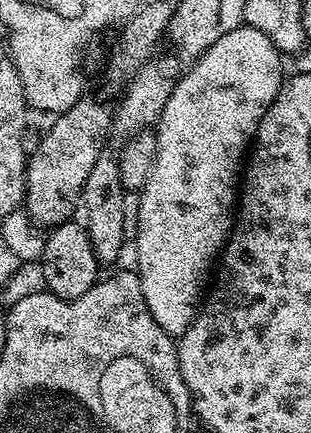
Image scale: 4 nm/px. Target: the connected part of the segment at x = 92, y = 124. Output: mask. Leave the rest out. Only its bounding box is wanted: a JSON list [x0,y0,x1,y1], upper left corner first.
[24,97,111,229]

